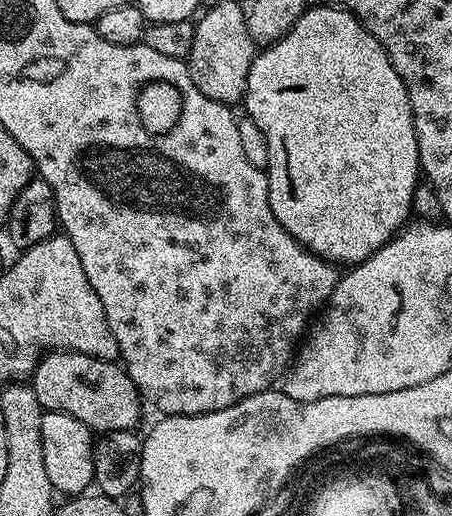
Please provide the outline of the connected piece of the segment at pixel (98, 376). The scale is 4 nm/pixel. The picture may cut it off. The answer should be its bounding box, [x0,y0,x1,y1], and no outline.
[31,351,141,434]

